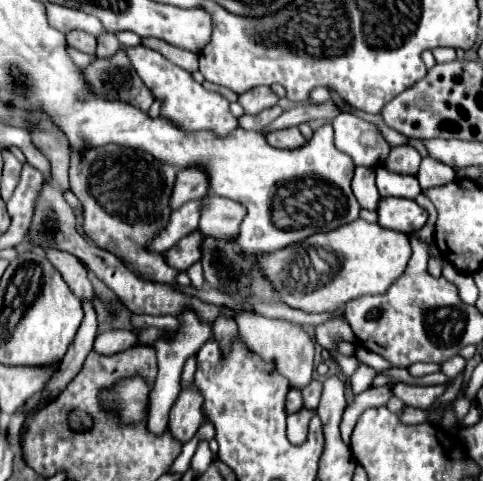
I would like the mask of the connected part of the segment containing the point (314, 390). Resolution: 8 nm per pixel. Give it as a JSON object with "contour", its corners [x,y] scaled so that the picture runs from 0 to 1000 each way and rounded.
{"contour":[[[646,790],[646,794],[625,811],[629,844],[634,844],[634,848],[654,848],[658,836],[663,836],[663,819],[667,819],[667,794]]]}

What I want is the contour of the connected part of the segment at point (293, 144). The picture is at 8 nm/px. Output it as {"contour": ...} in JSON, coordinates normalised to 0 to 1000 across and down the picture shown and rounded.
{"contour":[[[584,266],[584,270],[563,270],[551,279],[555,299],[567,308],[617,308],[634,295],[634,287],[621,279],[617,266]]]}

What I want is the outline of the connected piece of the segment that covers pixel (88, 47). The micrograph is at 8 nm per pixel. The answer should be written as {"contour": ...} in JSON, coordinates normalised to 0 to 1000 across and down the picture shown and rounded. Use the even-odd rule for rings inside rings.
{"contour":[[[153,62],[153,67],[145,67],[137,75],[137,83],[141,83],[141,91],[149,100],[157,100],[157,104],[166,104],[174,112],[195,112],[199,108],[199,83],[186,71],[178,71],[178,67]]]}

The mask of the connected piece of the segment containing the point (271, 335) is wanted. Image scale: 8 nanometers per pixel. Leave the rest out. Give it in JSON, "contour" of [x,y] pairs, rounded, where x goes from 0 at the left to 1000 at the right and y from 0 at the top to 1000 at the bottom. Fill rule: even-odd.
{"contour":[[[497,649],[497,657],[489,657],[493,669],[493,690],[497,703],[505,711],[505,719],[518,732],[530,732],[534,740],[542,740],[547,753],[563,753],[571,761],[571,769],[596,786],[605,807],[629,807],[642,790],[646,790],[646,769],[650,769],[650,707],[613,674],[592,669],[592,665],[567,665],[567,661],[551,661],[538,653],[522,653],[522,649]]]}

